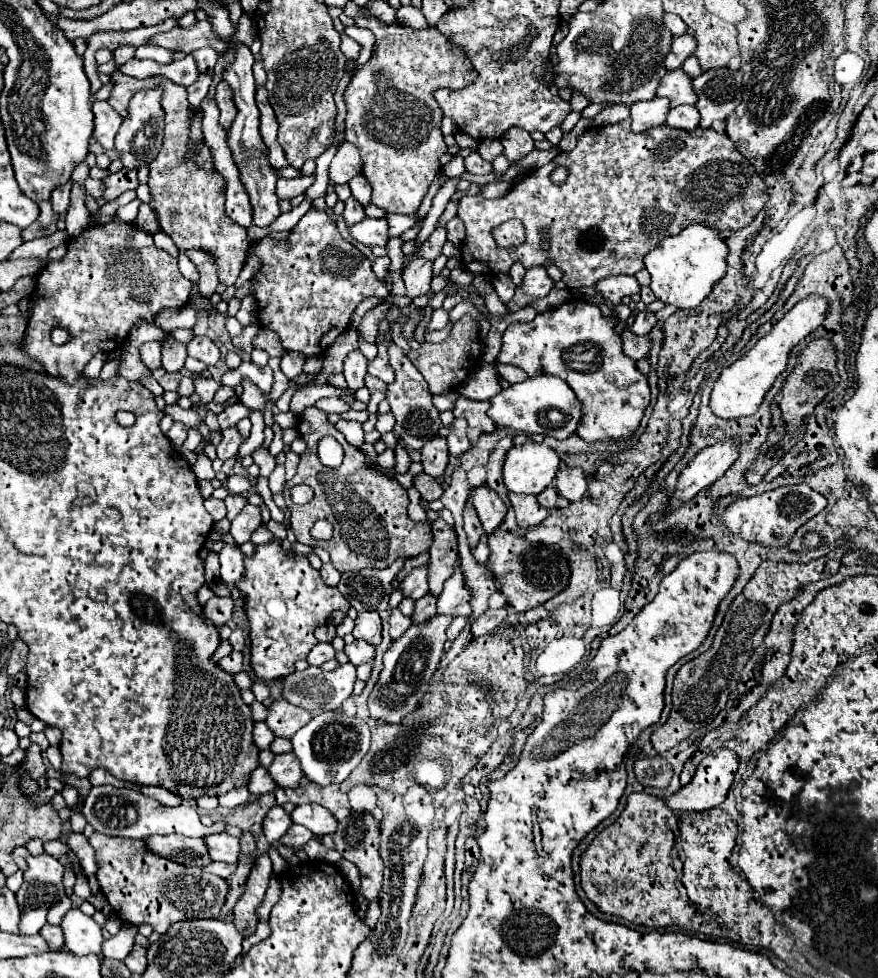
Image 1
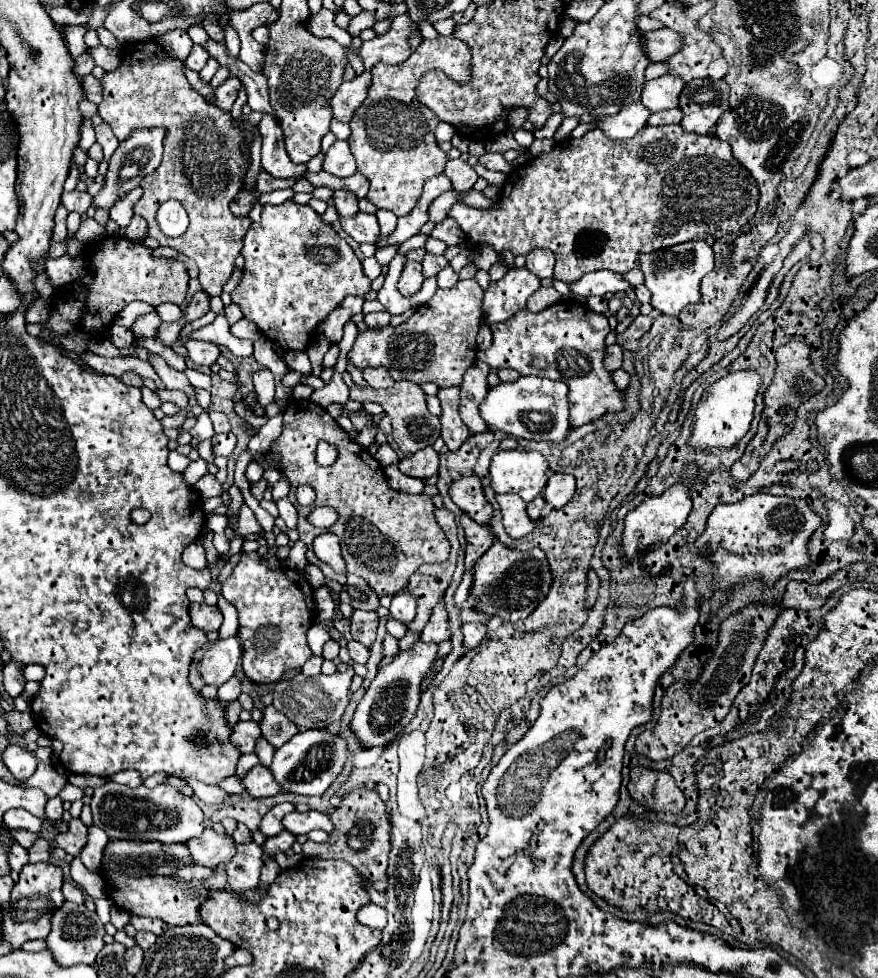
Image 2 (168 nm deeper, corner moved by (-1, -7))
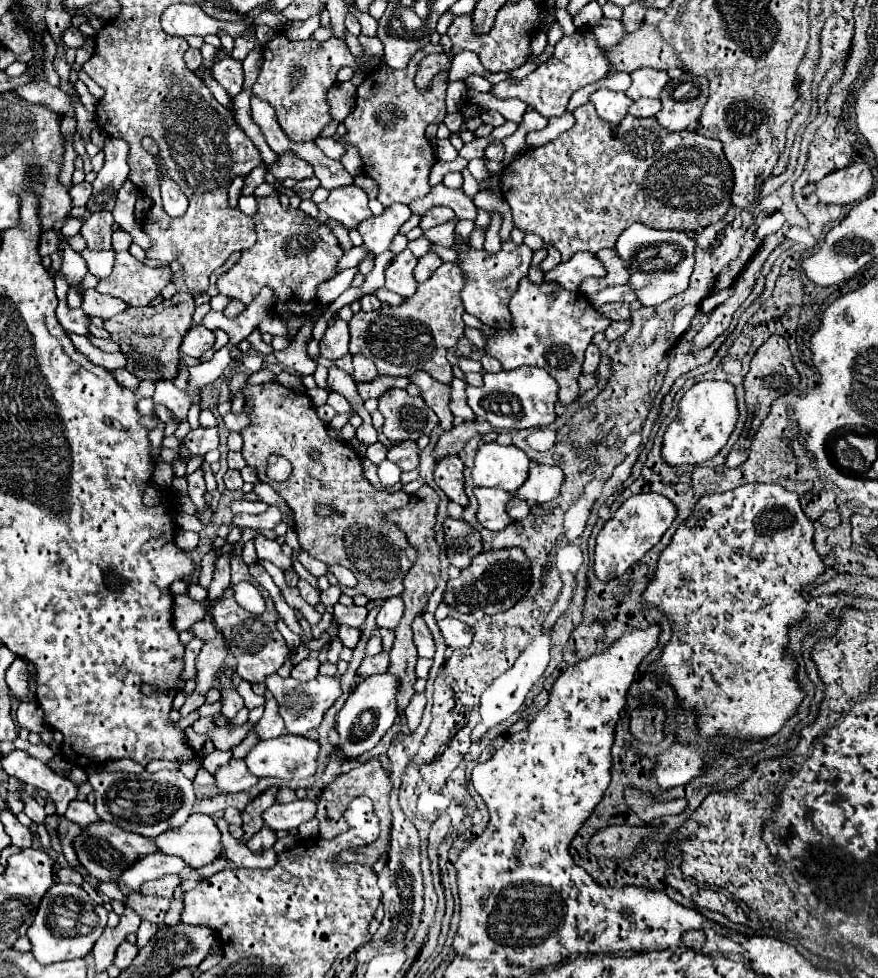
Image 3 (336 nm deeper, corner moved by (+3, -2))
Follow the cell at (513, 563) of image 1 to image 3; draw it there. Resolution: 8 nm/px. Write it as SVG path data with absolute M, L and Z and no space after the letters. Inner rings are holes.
M507 548L497 552L481 552L475 556L469 568L461 570L461 576L447 582L447 590L443 602L459 612L471 614L473 610L483 610L485 614L497 614L511 608L521 596L527 594L531 582L531 568L529 560L523 550Z

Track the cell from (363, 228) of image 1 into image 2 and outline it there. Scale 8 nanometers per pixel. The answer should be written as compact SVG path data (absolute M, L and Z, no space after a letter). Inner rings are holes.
M359 213L351 219L341 219L341 225L357 243L375 243L379 239L379 223L375 215Z

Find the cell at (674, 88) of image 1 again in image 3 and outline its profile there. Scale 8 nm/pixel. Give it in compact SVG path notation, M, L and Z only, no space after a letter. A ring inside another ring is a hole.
M637 68L631 72L631 86L627 88L627 96L631 100L639 100L643 96L647 98L657 98L661 88L667 84L669 76L663 70L655 68Z

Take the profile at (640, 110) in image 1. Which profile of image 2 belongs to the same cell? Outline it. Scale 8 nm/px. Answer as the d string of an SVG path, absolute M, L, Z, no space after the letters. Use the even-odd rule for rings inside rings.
M631 103L615 117L601 117L599 125L611 139L631 139L647 125L651 111L643 103Z

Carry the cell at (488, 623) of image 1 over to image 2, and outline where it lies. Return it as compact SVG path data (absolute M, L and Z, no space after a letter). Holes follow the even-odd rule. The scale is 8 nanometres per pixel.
M473 621L473 623L463 623L463 643L467 649L477 647L483 639L487 637L487 625Z

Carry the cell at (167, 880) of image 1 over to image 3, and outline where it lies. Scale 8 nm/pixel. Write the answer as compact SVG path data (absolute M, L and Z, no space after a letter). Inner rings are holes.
M169 874L169 876L163 876L163 878L159 878L159 880L151 880L151 882L143 884L141 894L171 898L177 886L179 886L179 876L177 876L177 874Z

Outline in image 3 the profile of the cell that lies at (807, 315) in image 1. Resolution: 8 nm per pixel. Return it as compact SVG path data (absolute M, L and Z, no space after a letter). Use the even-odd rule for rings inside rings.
M701 380L691 386L679 400L679 414L667 426L661 442L661 460L669 466L681 464L703 464L711 460L727 442L737 422L735 388L729 382Z

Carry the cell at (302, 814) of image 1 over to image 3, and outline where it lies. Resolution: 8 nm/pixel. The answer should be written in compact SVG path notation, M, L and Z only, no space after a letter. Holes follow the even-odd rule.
M295 800L289 804L273 804L263 812L263 820L271 830L295 830L299 824L315 816L315 802Z

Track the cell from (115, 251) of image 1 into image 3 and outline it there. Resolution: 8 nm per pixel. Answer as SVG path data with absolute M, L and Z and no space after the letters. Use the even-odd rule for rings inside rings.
M127 250L117 252L113 272L99 280L97 292L109 294L123 300L127 306L147 306L157 294L161 294L163 286L171 280L171 268L151 268L137 258L133 258Z

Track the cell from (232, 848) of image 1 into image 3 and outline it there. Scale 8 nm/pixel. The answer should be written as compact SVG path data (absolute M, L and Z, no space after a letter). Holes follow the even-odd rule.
M191 814L183 826L161 832L155 846L163 854L179 856L191 868L203 868L223 852L221 832L207 814Z

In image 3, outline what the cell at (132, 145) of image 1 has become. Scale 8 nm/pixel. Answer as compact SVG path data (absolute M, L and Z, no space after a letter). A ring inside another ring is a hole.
M107 138L103 152L105 152L105 164L97 172L97 178L93 182L93 194L87 202L89 212L113 210L117 192L129 174L127 144L123 144L121 140L115 140L115 138Z

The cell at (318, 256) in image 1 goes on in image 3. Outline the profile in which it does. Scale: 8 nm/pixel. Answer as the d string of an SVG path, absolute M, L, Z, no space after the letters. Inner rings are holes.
M279 194L257 198L257 204L259 208L253 216L257 242L241 252L241 260L231 270L219 276L217 290L241 300L243 304L251 304L253 296L257 296L263 286L269 286L275 296L277 314L291 312L307 316L307 312L311 312L317 304L317 286L337 274L337 262L343 252L327 224L317 224L311 216L299 220L301 212L281 208Z

